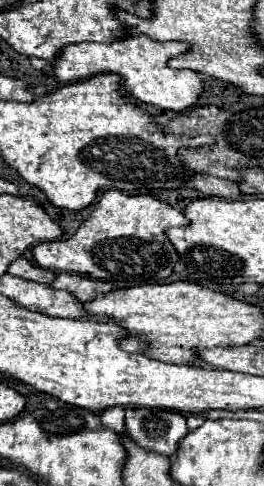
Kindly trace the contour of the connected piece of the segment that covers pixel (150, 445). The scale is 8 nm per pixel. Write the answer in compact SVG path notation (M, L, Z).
M129 407L125 415L129 437L143 449L161 455L175 455L179 441L189 433L187 421L177 411L149 411Z

